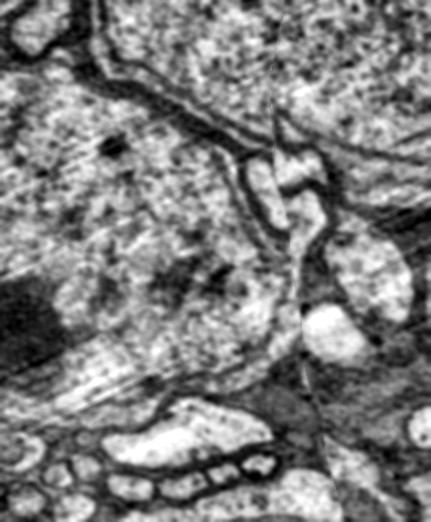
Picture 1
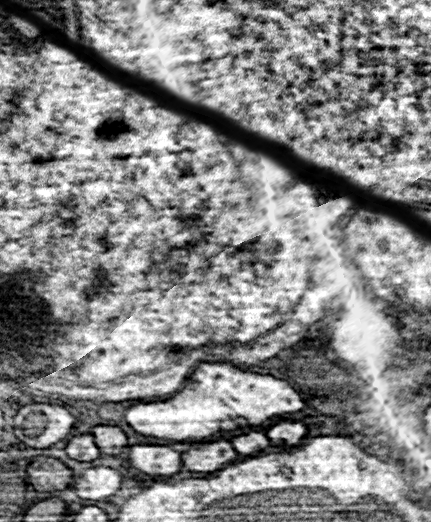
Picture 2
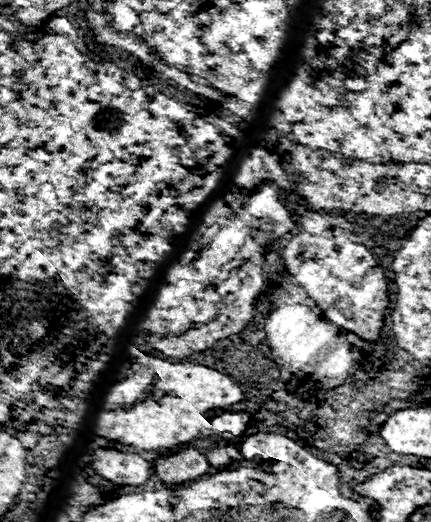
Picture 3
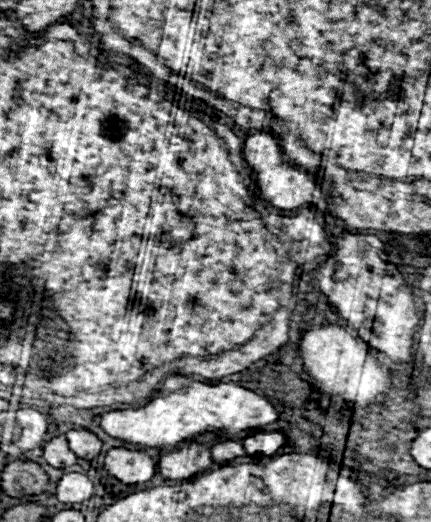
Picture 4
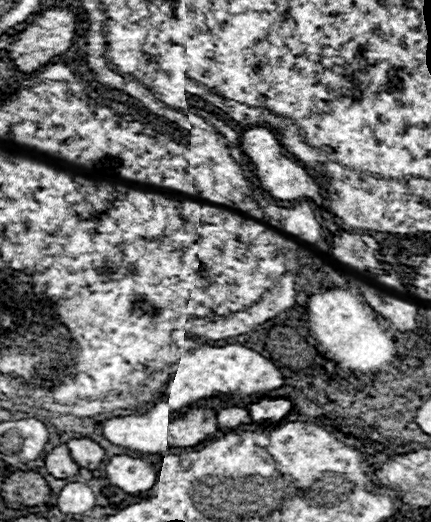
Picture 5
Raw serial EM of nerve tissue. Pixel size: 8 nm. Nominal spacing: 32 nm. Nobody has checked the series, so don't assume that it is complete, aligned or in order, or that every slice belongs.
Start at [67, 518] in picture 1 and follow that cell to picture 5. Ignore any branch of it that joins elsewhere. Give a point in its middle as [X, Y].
[76, 498]

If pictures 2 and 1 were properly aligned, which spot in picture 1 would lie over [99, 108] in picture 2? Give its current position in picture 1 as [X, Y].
[101, 128]

